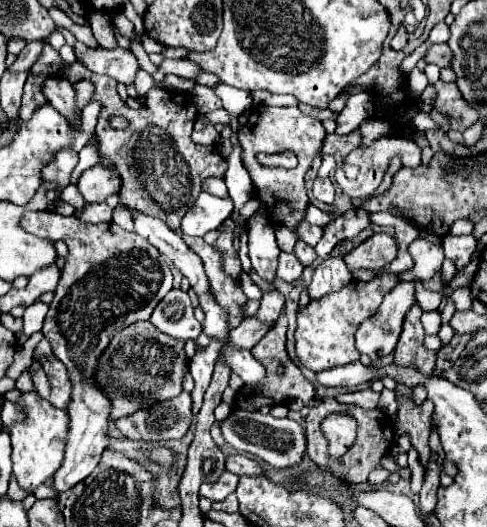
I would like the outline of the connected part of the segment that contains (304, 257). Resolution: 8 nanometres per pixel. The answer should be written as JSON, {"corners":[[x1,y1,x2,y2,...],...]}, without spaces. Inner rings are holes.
{"corners":[[298,241,298,243,296,243,294,255,298,257,298,261,300,261,302,265,310,265,310,263,316,261,316,251,314,251,314,247,306,245,304,241]]}

